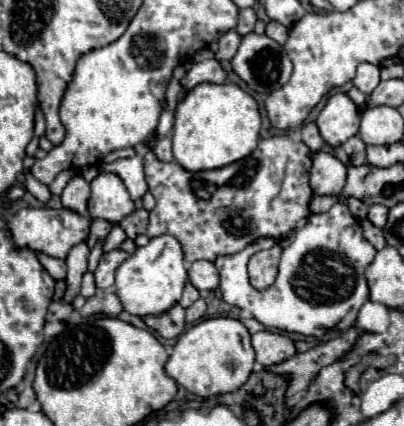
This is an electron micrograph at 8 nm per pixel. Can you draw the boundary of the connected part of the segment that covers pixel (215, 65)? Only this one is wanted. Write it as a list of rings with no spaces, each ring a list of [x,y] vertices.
[[[203,60],[191,64],[187,74],[181,78],[181,86],[185,92],[195,88],[197,84],[211,82],[211,84],[223,84],[225,82],[225,72],[217,60]]]

